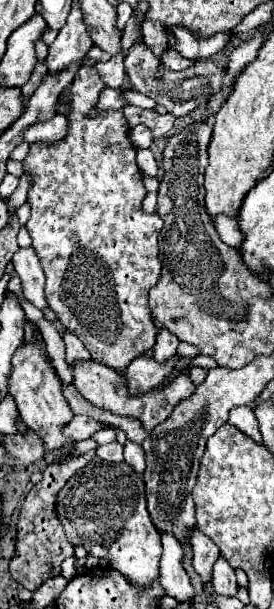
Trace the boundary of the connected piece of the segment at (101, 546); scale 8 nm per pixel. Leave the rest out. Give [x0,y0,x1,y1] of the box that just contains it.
[58,458,162,588]

